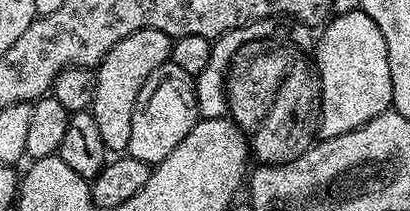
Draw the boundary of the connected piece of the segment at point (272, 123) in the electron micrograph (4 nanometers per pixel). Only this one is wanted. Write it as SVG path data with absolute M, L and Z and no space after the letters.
M304 71L300 83L285 83L270 105L269 112L250 135L250 155L257 164L289 163L312 146L320 125L320 80L315 72Z

